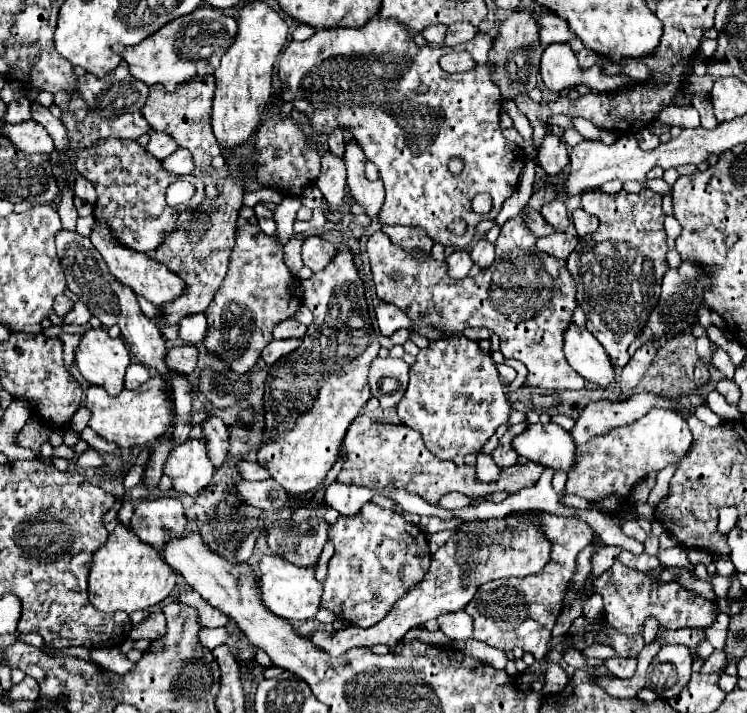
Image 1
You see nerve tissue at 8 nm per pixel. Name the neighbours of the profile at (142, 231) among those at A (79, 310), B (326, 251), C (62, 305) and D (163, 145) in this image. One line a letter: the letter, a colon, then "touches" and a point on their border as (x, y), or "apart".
A: apart
B: apart
C: apart
D: touches (152, 155)

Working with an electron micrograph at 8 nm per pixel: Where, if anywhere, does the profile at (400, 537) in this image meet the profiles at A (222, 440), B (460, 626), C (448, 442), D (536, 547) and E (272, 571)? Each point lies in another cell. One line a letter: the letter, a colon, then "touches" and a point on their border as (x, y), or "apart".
A: apart
B: apart
C: apart
D: touches (396, 602)
E: touches (321, 595)

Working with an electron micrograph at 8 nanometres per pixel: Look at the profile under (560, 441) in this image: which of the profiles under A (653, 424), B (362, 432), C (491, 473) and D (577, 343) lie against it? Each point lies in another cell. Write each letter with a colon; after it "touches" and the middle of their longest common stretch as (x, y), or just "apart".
A: touches (576, 460)
B: touches (537, 463)
C: apart
D: apart

